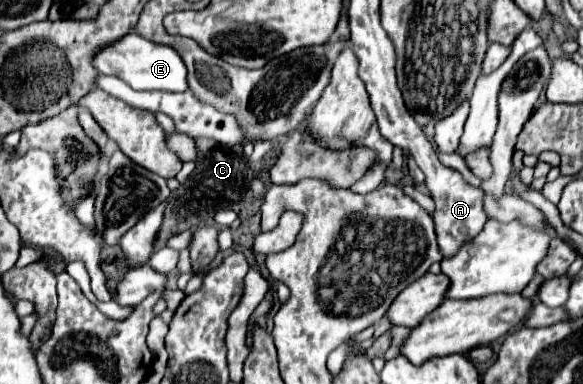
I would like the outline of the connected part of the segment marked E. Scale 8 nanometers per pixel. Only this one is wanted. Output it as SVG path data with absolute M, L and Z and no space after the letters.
M130 33L130 35L122 37L120 41L116 41L114 45L104 47L94 57L94 65L100 73L120 77L136 91L172 91L172 93L176 93L176 91L188 89L188 81L186 81L188 69L186 69L182 57L178 57L178 51L168 45L152 43L144 37L140 37L138 33Z

